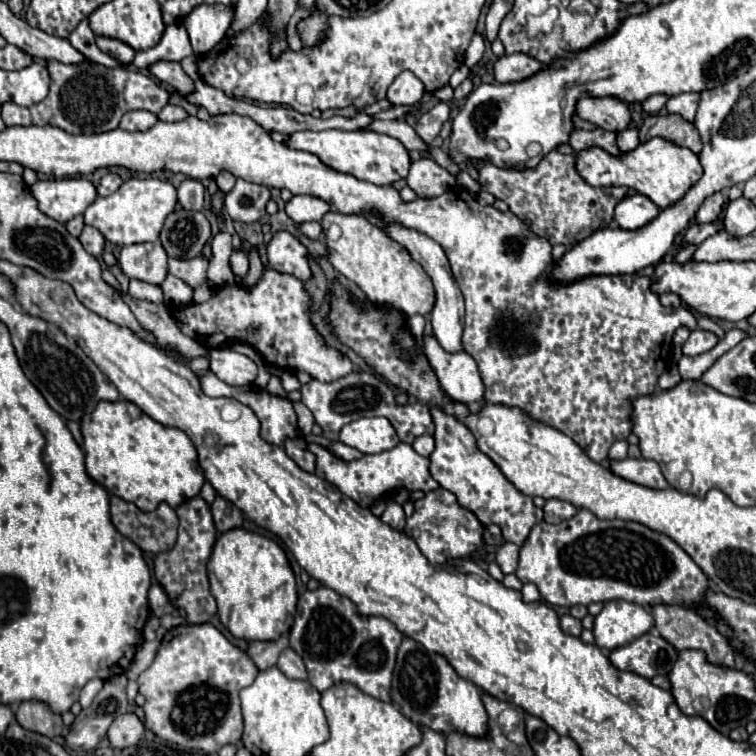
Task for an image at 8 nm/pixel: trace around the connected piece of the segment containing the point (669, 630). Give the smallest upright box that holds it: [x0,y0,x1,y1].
[647,604,735,666]

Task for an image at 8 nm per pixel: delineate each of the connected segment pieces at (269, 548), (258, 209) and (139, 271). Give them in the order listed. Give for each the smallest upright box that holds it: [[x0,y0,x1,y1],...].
[[209,528,297,640],[225,178,271,222],[119,244,167,284]]

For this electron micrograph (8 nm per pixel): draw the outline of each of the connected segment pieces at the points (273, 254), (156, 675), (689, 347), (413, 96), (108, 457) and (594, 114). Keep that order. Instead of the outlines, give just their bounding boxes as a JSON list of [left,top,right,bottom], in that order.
[[267,232,313,282],[137,624,257,754],[681,330,719,356],[387,70,425,106],[81,398,205,512],[575,96,631,132]]

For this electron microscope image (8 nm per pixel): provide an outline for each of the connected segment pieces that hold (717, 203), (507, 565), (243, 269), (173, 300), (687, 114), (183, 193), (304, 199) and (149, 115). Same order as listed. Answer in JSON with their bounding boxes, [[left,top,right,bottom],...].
[[695,192,723,224],[495,542,519,574],[229,250,249,278],[161,276,193,310],[667,92,699,122],[177,178,205,210],[285,196,329,224],[119,110,157,130]]

